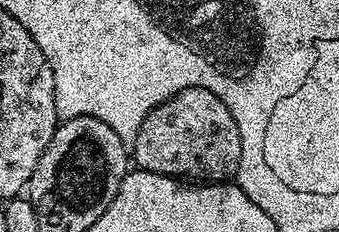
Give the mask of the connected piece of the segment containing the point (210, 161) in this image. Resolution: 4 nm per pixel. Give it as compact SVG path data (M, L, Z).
M188 85L177 95L163 101L141 123L133 142L133 161L140 169L148 169L166 177L186 179L191 183L227 183L238 174L241 159L241 135L237 131L237 123L213 95L213 91L205 91L201 87Z

